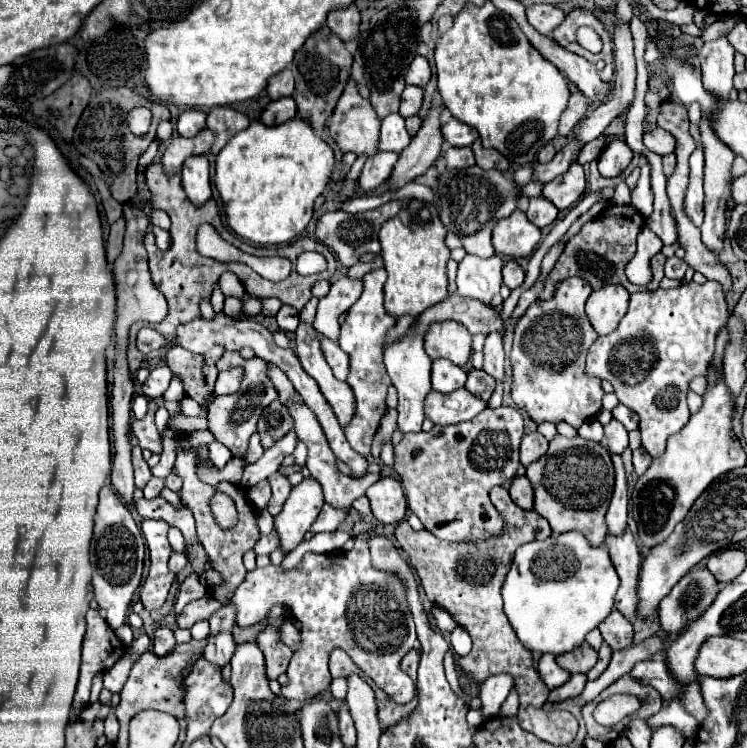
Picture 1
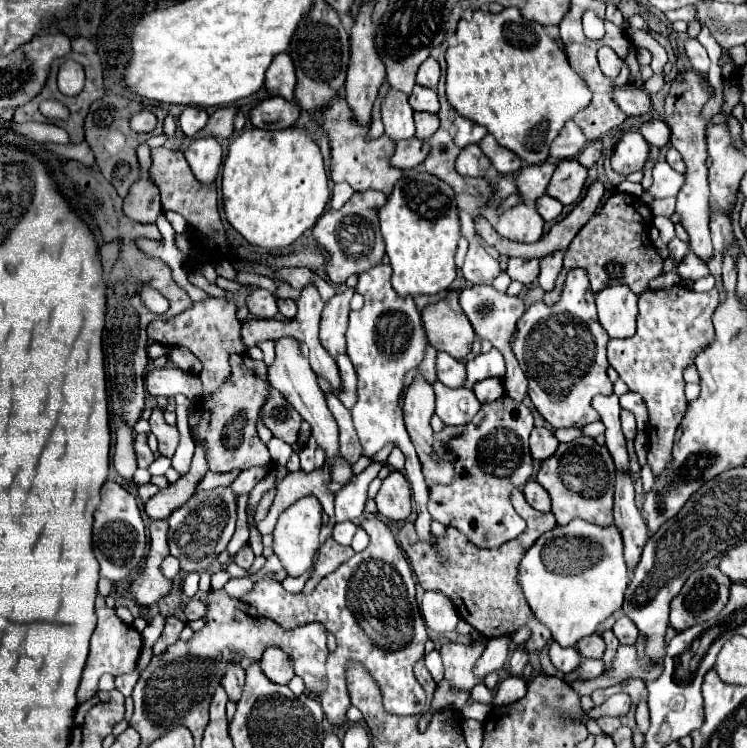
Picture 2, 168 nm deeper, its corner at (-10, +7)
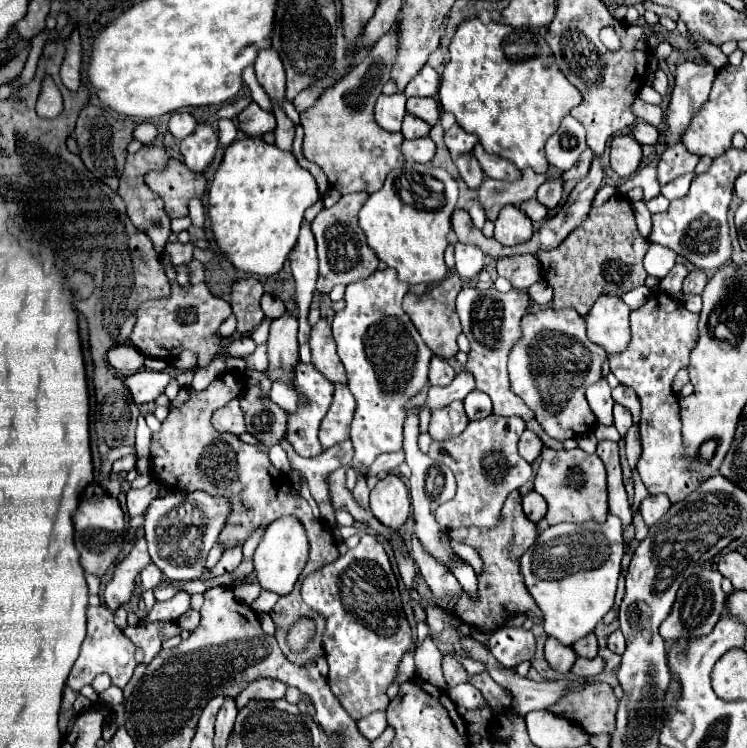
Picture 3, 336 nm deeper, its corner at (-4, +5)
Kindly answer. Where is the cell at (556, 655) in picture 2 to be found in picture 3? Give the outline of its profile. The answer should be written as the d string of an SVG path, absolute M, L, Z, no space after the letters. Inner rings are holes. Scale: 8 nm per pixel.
M548 637L546 639L546 647L544 647L544 653L546 653L546 661L550 663L550 667L558 673L568 673L572 663L576 661L576 653L572 647L566 647L562 645L560 641L556 641L554 637Z

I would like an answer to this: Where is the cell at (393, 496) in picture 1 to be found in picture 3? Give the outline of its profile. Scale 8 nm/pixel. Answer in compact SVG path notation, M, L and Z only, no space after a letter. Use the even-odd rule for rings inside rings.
M396 475L380 479L370 491L370 511L382 525L400 529L410 515L410 493L404 481Z

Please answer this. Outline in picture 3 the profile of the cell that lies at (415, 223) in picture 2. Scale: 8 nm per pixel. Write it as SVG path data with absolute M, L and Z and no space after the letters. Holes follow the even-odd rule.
M406 161L404 167L386 175L384 187L368 197L358 215L358 225L366 235L368 247L388 267L398 269L398 279L406 283L442 281L448 273L444 249L448 245L450 217L458 199L458 183L446 169ZM430 179L442 183L442 191L430 185Z

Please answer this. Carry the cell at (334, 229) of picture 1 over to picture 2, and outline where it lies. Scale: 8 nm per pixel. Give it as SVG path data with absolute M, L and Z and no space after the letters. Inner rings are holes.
M362 191L354 193L350 201L342 209L326 211L314 225L312 235L316 243L328 253L326 261L326 275L332 283L344 283L350 275L360 275L370 267L378 265L384 257L384 239L380 233L378 209L384 207L388 197L378 191Z

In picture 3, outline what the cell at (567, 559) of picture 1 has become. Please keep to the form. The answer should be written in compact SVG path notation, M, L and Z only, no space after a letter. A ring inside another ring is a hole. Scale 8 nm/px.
M608 515L604 523L558 523L538 535L536 543L522 555L522 575L544 615L544 631L548 637L572 645L594 631L598 621L614 605L622 555L622 521L614 515Z

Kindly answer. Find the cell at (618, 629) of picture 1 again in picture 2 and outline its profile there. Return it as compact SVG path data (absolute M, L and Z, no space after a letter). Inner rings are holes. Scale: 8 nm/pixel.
M620 615L620 617L616 619L612 631L614 631L614 635L618 637L618 641L624 643L624 645L634 645L636 639L638 639L638 635L640 635L640 633L638 633L638 627L636 627L636 625L630 621L630 617L626 617L626 615Z

